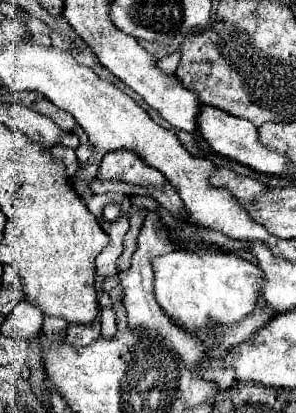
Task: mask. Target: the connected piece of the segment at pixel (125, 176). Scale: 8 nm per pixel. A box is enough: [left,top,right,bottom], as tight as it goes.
[98,151,166,187]

